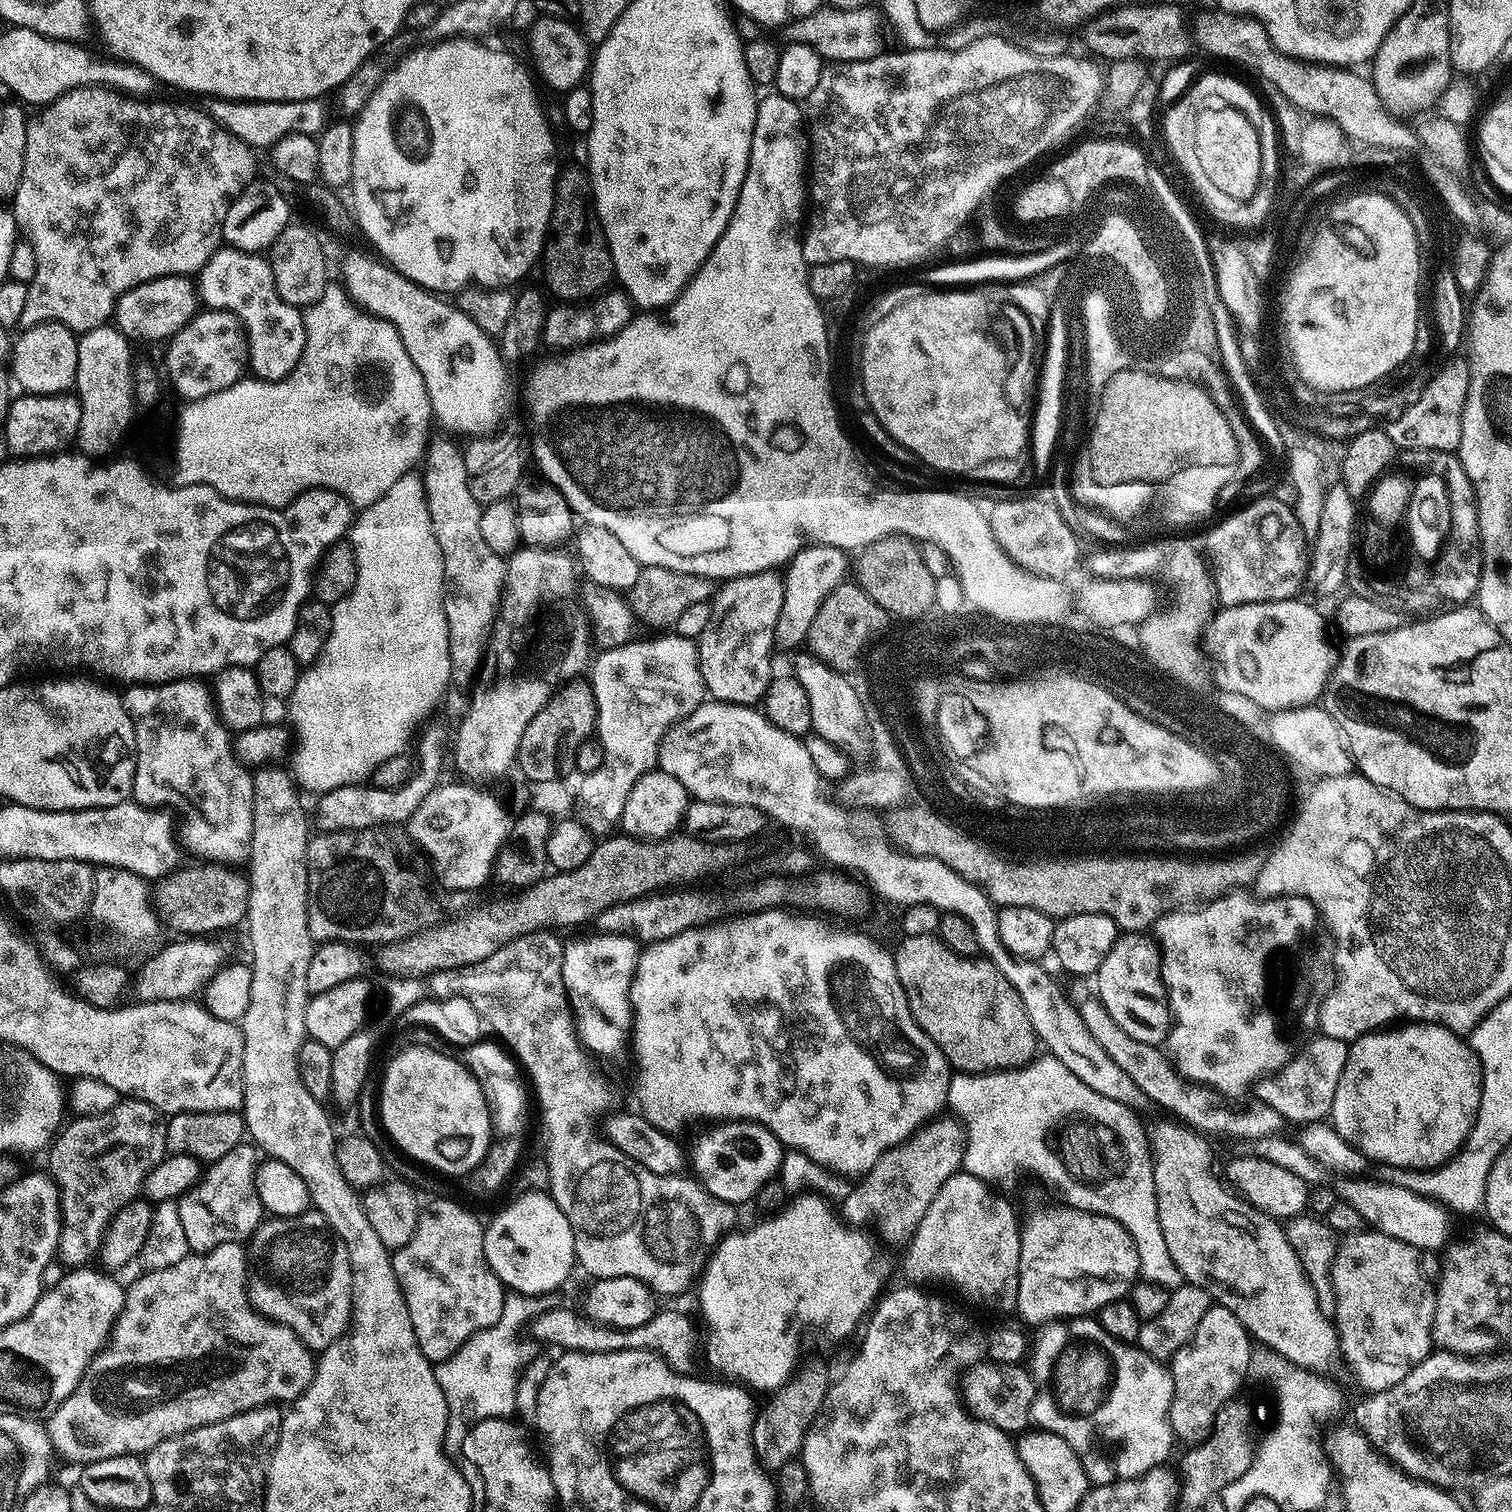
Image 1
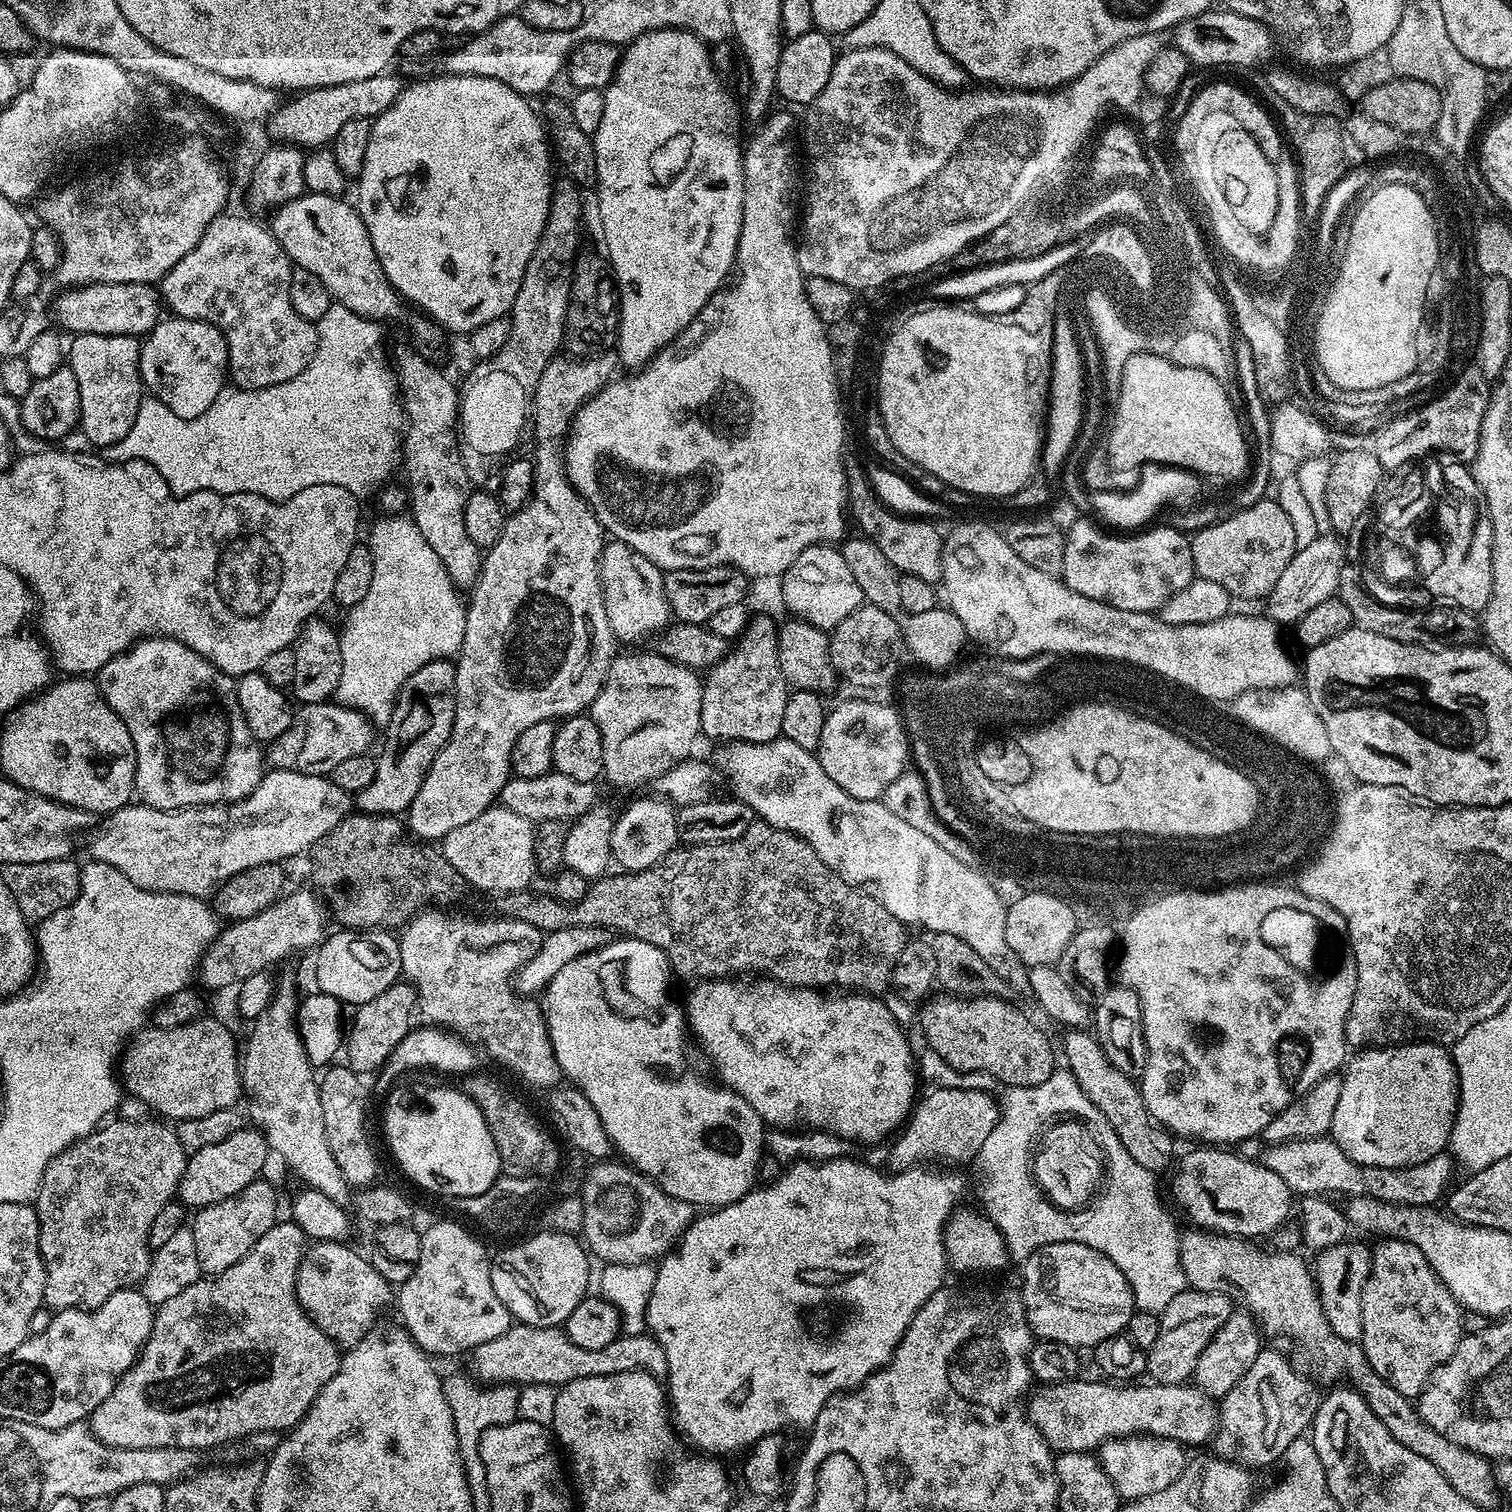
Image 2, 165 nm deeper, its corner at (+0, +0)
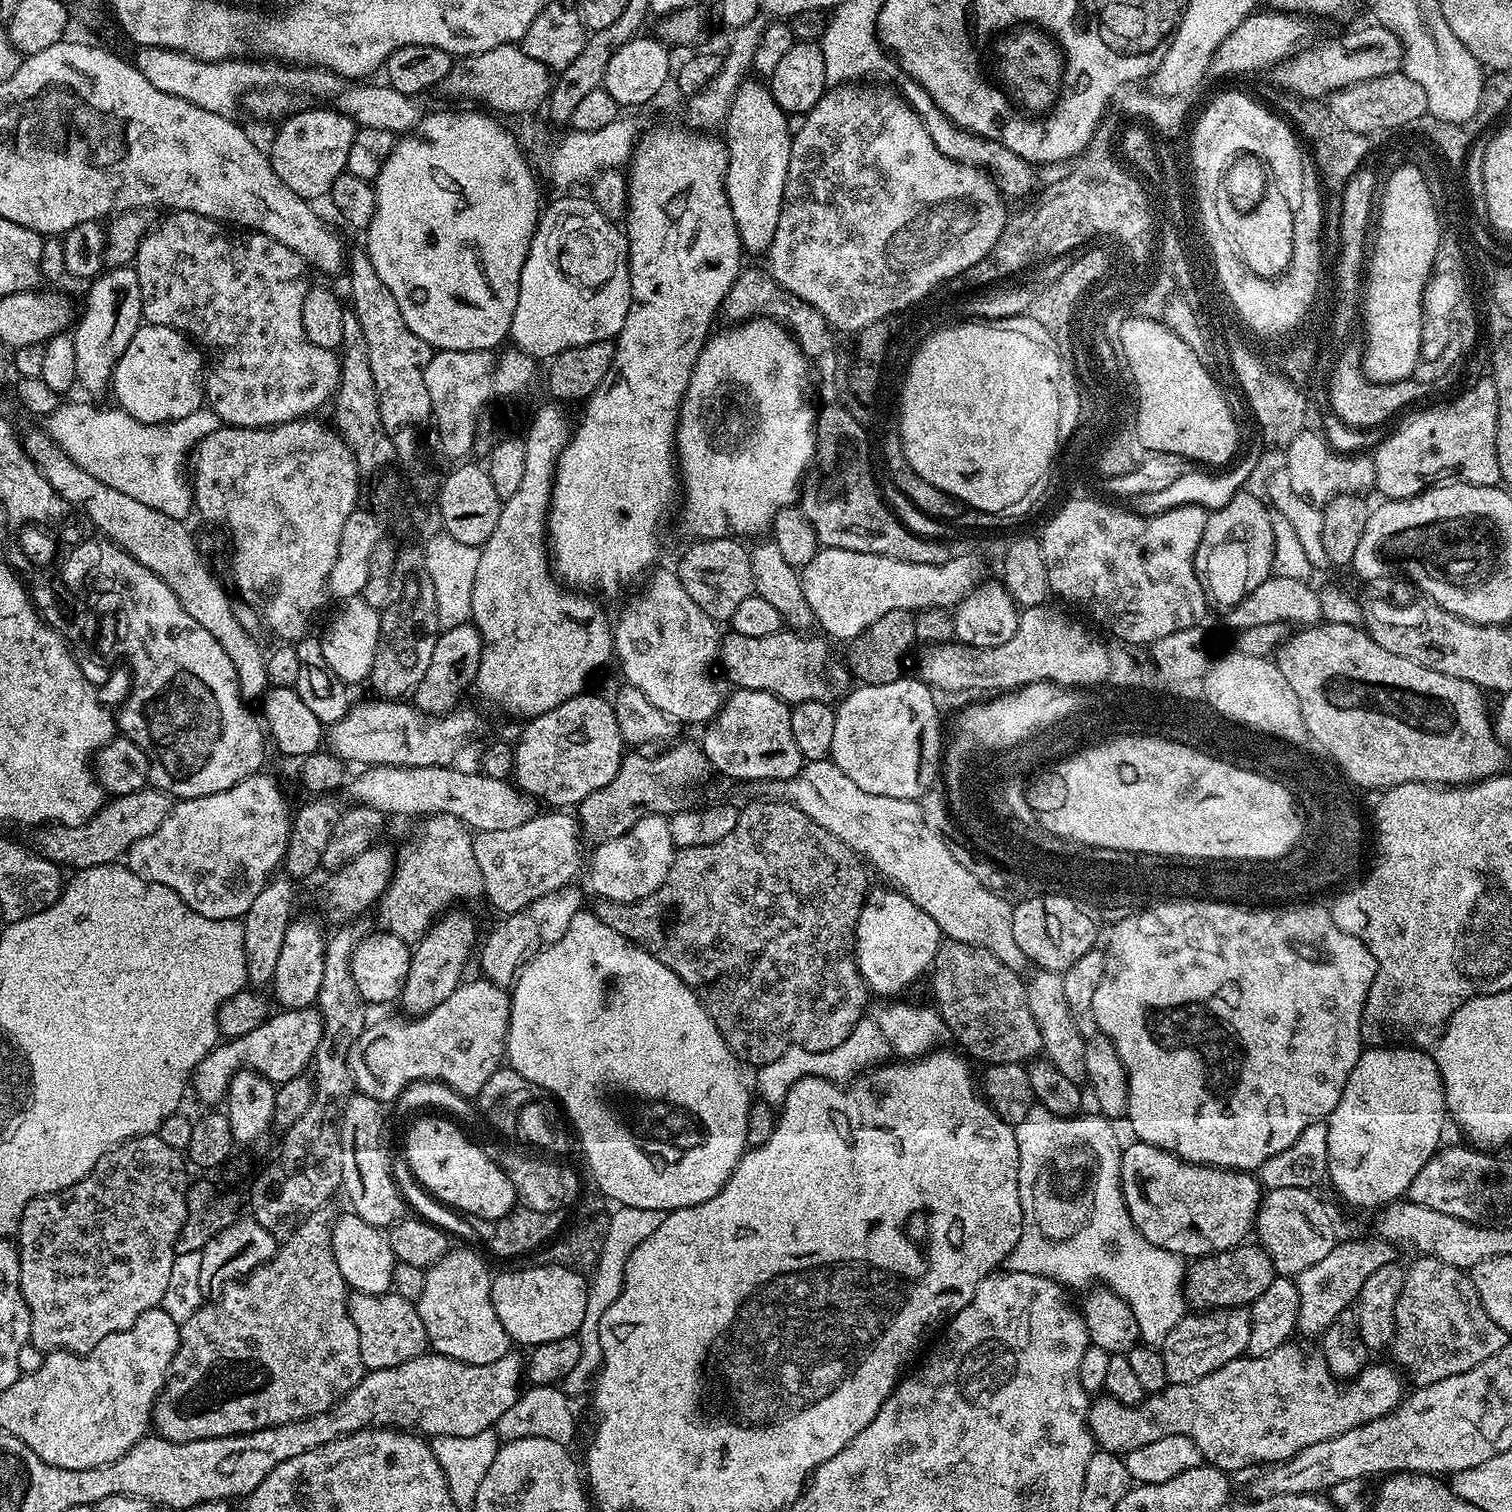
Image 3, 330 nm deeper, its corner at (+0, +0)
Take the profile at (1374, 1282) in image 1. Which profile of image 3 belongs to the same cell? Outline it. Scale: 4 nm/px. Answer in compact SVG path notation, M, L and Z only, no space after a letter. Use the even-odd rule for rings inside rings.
M1421 1255L1416 1259L1420 1260L1407 1265L1402 1294L1398 1294L1396 1333L1390 1345L1390 1353L1393 1356L1391 1359L1407 1373L1410 1380L1412 1375L1413 1385L1423 1386L1442 1378L1450 1378L1454 1374L1462 1374L1486 1362L1486 1358L1496 1356L1502 1346L1510 1343L1510 1333L1502 1330L1502 1326L1498 1326L1492 1321L1490 1314L1486 1314L1482 1298L1478 1298L1478 1290L1474 1290L1472 1277L1465 1269L1450 1266L1433 1256Z

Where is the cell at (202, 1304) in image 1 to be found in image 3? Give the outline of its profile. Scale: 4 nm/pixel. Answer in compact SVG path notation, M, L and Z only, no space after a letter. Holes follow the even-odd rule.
M325 1206L319 1208L314 1214L310 1214L310 1218L306 1218L306 1222L299 1224L294 1234L279 1245L276 1255L268 1263L262 1265L261 1268L255 1268L243 1282L228 1285L215 1302L201 1304L198 1311L190 1314L190 1318L186 1318L186 1322L180 1325L180 1349L176 1351L169 1378L164 1383L164 1389L160 1391L156 1407L152 1409L152 1424L164 1440L185 1444L191 1440L237 1436L243 1432L257 1432L270 1426L282 1426L291 1420L325 1412L330 1406L340 1401L354 1386L358 1386L366 1369L362 1362L358 1326L354 1326L348 1313L350 1289L345 1284L342 1270L338 1270L338 1262L334 1258L334 1246L332 1245L334 1212L330 1209L331 1207Z

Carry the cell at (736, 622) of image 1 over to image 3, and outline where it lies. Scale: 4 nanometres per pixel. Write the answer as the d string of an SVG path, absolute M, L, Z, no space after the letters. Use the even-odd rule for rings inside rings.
M736 688L720 712L703 729L702 747L709 765L732 780L785 780L794 778L806 763L790 730L791 707L774 694Z

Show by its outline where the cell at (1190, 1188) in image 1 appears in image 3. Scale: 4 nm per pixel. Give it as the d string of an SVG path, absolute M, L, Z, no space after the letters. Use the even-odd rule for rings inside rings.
M1041 967L1041 972L1036 972L1032 977L1027 977L1026 987L1028 990L1028 1001L1030 1002L1030 1014L1034 1014L1034 1022L1038 1026L1038 1034L1042 1034L1042 1046L1044 1047L1043 1055L1066 1078L1077 1082L1083 1081L1088 1075L1086 1062L1084 1061L1085 1037L1080 1035L1078 1026L1074 1026L1074 1018L1070 1014L1070 1006L1066 1003L1066 993L1062 986L1062 975L1059 971L1051 967Z

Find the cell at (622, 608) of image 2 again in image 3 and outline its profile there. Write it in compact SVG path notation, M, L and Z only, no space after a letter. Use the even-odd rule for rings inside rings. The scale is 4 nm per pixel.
M675 571L655 572L647 577L648 585L641 590L640 596L629 602L628 609L617 620L615 617L614 656L617 661L620 659L620 672L628 679L625 680L627 687L642 690L642 694L673 722L681 720L684 724L704 726L719 714L726 699L725 685L719 679L712 680L712 664L714 668L722 636L716 633L717 621L709 618L694 603L694 598L686 594L686 586L682 586Z

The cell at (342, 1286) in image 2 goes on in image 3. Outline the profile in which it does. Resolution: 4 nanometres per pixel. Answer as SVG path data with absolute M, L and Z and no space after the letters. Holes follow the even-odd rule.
M394 1290L385 1292L383 1296L352 1292L348 1298L348 1313L354 1326L358 1326L365 1369L396 1368L425 1355L429 1347L428 1335L415 1303L402 1298Z

